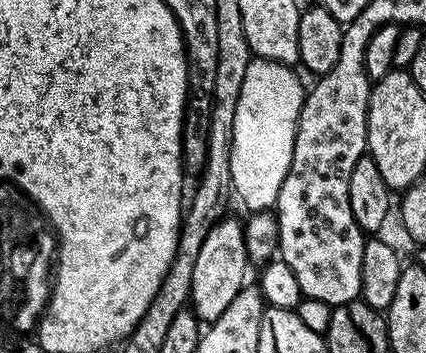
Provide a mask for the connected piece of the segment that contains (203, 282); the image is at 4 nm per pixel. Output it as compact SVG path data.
M226 215L216 221L207 231L207 239L199 250L195 263L195 271L191 274L191 312L197 316L198 322L211 323L227 311L231 299L239 295L241 289L246 288L245 268L250 268L249 252L245 246L245 227L232 215Z

